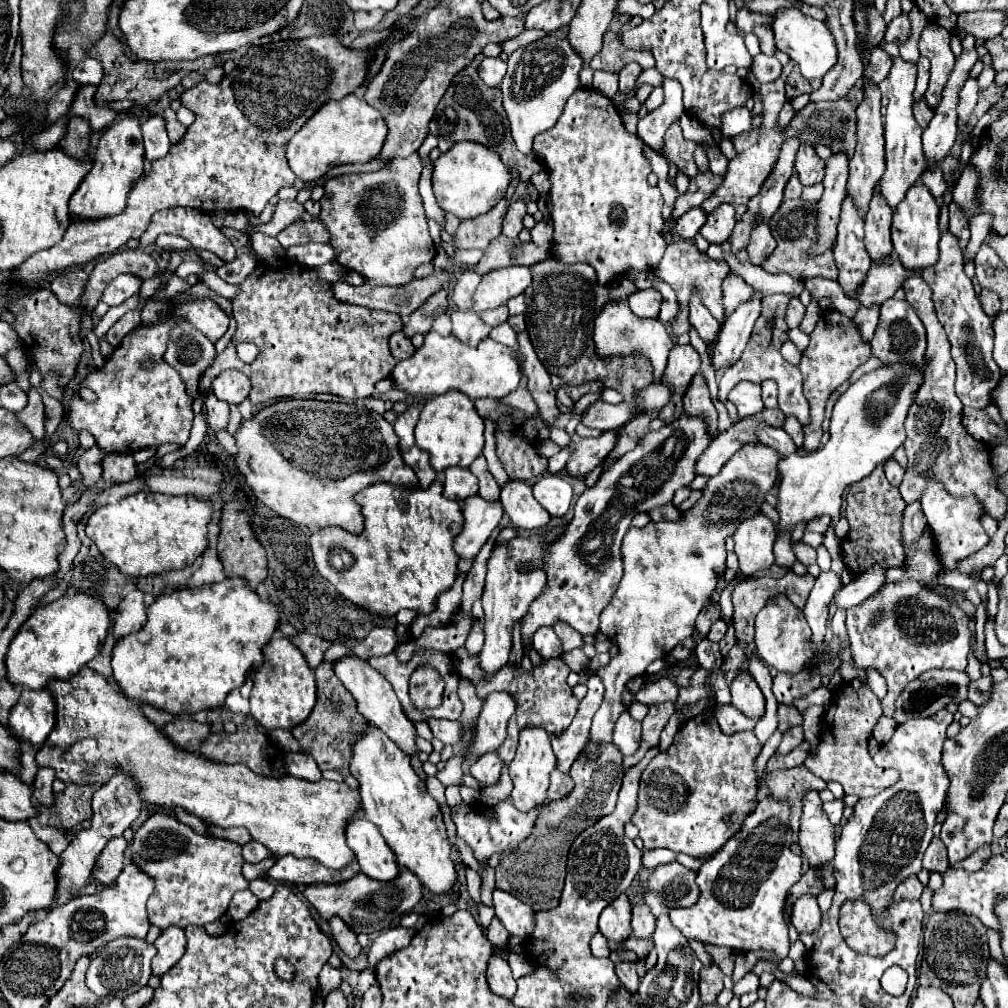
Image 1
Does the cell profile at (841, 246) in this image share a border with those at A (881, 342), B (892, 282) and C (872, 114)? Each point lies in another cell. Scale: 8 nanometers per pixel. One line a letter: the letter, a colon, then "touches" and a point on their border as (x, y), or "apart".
A: apart
B: touches (863, 280)
C: touches (855, 202)

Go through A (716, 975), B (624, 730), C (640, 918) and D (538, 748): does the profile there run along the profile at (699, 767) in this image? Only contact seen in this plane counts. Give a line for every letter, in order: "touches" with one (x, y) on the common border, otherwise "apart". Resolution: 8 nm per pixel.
A: apart
B: apart
C: apart
D: apart

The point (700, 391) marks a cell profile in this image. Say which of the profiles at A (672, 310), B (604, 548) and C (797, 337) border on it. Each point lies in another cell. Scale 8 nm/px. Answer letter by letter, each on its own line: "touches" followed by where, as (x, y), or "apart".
A: apart
B: touches (706, 419)
C: apart

